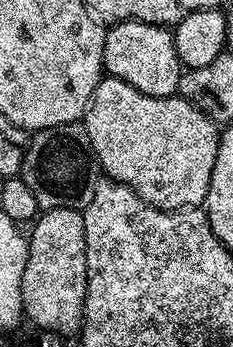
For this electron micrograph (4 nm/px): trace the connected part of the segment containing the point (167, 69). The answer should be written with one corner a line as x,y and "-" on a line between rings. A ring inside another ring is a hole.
117,22
105,29
104,68
111,77
126,80
138,92
159,98
171,98
177,93
182,73
172,30
145,22

